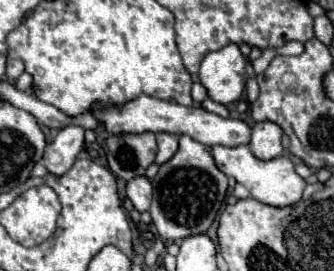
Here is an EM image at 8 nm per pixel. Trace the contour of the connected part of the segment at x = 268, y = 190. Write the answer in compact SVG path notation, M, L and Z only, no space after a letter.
M238 145L238 147L212 147L212 157L222 173L228 177L234 177L238 183L242 183L254 199L260 203L272 205L272 207L290 207L296 205L302 199L306 181L294 171L294 163L288 157L276 157L270 163L260 161L252 155L248 145Z

